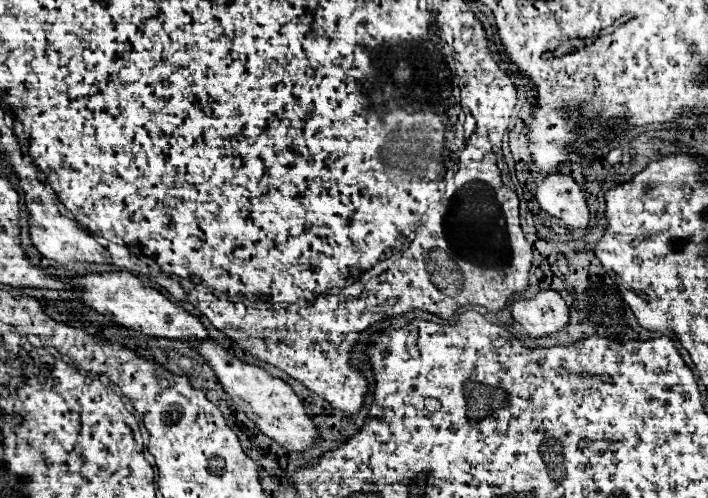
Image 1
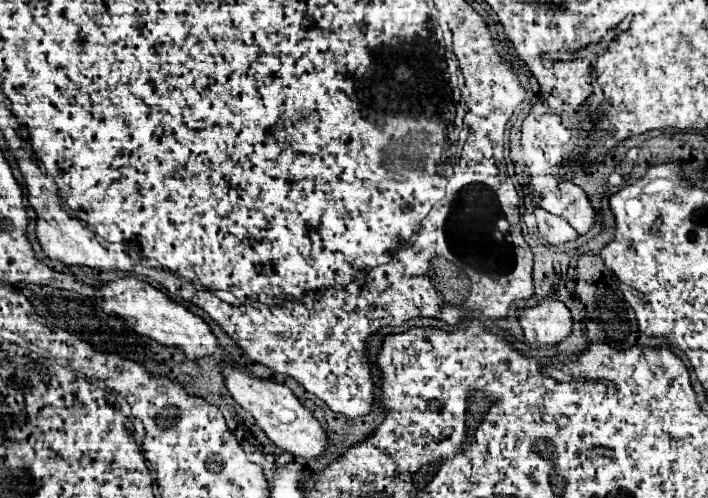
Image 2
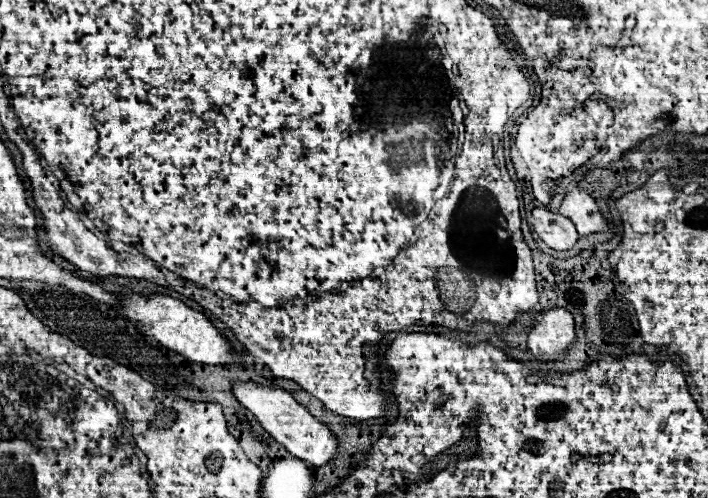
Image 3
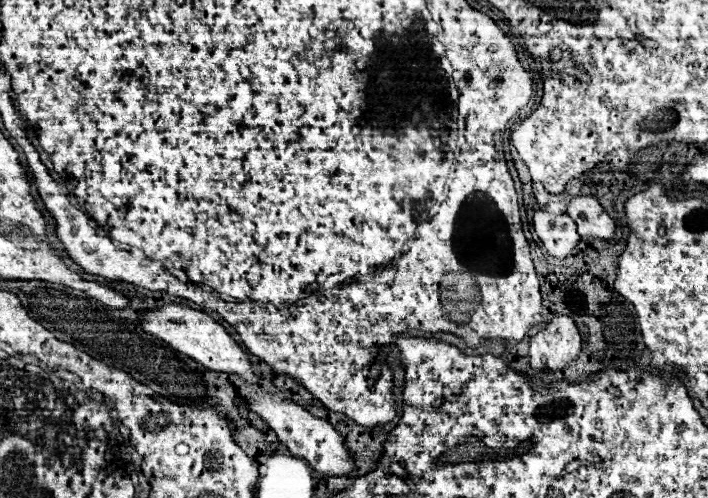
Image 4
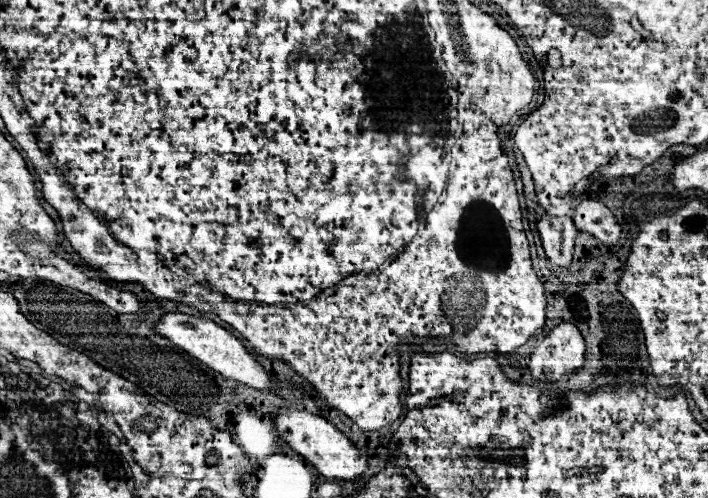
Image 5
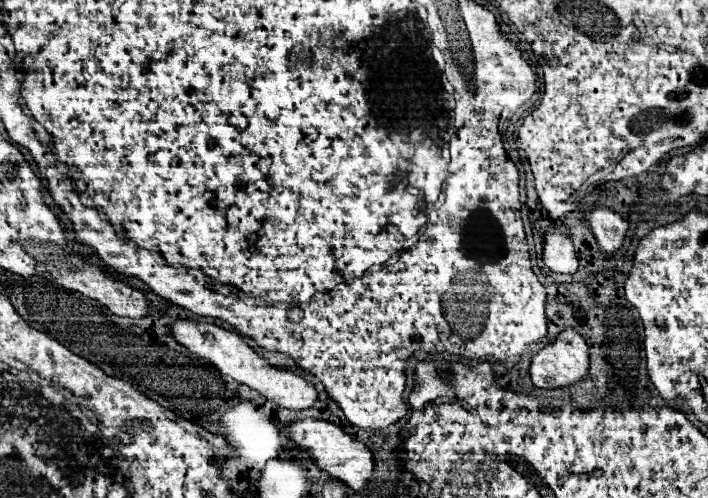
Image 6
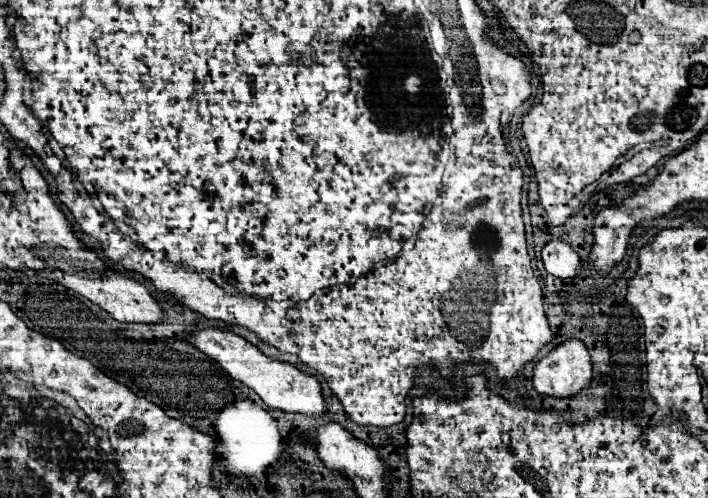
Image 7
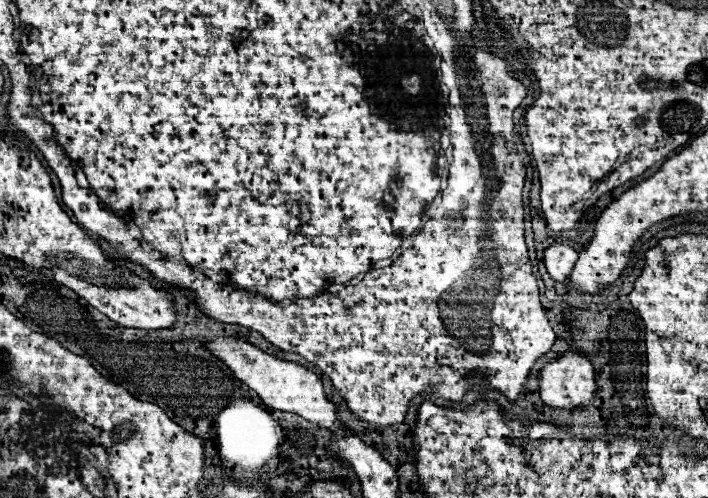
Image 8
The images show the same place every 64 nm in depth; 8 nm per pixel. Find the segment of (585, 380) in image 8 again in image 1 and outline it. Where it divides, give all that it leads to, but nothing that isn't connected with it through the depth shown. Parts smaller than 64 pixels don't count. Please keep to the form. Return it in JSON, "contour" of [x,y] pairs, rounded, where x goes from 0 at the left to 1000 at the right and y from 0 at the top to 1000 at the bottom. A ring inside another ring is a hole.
{"contour":[[[763,582],[751,598],[726,602],[720,610],[720,618],[723,618],[723,639],[729,647],[734,647],[740,655],[743,671],[751,675],[751,679],[785,671],[802,651],[802,614],[799,614],[799,606],[794,602],[794,594],[785,582]]]}

